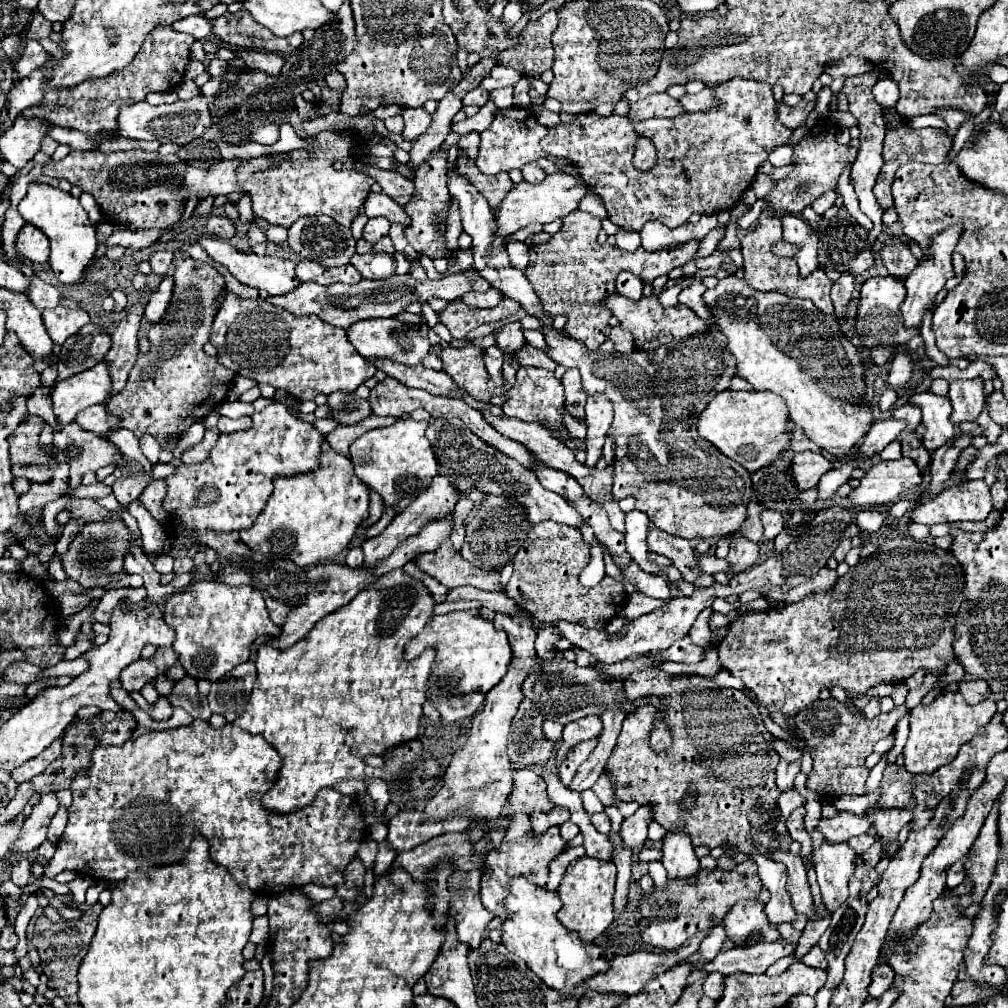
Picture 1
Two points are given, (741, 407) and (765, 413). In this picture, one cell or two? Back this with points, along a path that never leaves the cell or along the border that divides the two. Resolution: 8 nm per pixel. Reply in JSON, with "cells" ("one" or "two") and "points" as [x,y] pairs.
{"cells":"one","points":[[753,414]]}

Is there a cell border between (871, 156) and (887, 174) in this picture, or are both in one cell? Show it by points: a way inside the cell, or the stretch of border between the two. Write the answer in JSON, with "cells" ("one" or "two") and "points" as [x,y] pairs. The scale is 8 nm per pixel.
{"cells":"two","points":[[884,211],[873,194],[873,188],[884,164],[883,145],[886,129],[888,128]]}

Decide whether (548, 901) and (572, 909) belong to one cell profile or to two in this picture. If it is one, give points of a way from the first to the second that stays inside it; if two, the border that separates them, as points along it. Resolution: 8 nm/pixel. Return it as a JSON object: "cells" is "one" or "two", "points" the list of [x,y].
{"cells":"two","points":[[556,892],[563,903],[563,908],[558,913],[559,922],[569,930],[579,933],[583,942],[594,943]]}

